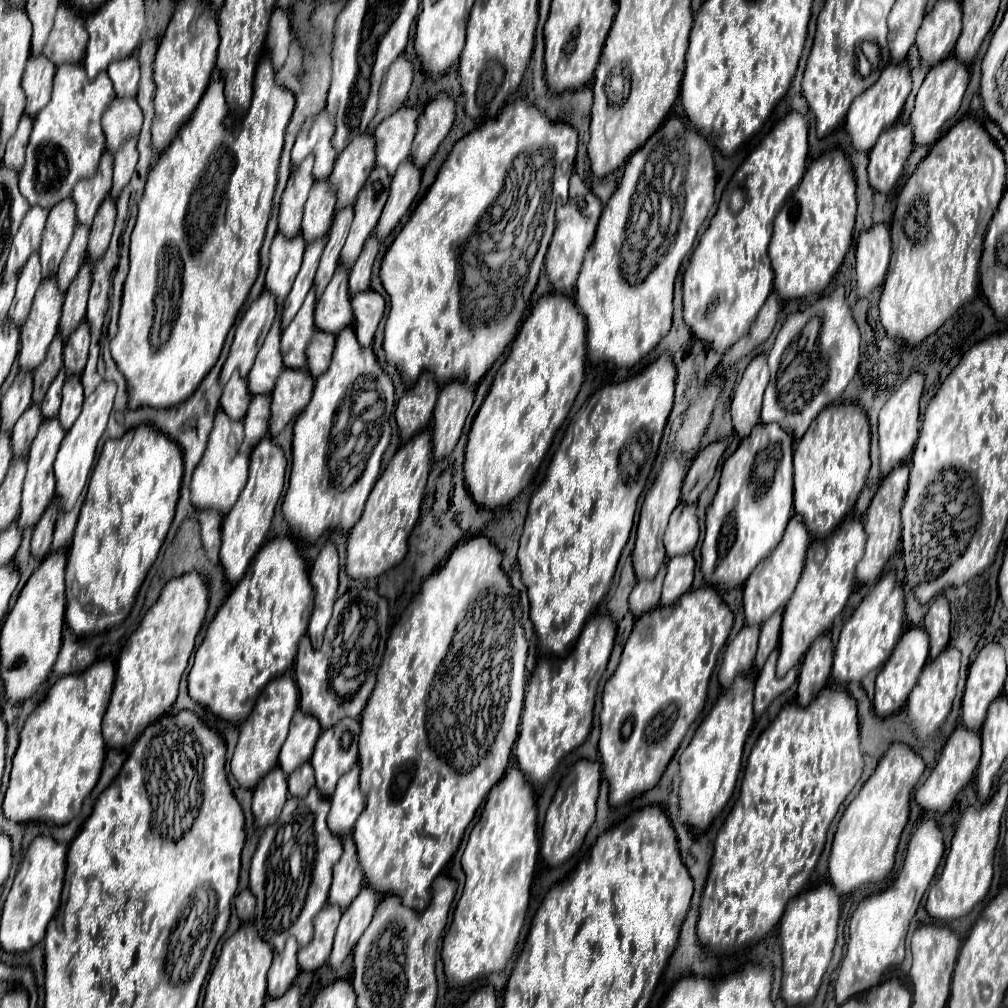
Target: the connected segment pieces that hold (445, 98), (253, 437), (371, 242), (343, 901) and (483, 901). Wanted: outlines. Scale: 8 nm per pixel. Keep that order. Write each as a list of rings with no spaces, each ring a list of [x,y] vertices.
[[[438,94],[428,102],[418,118],[418,132],[412,144],[412,160],[416,168],[424,168],[434,156],[438,144],[446,138],[454,122],[456,104],[448,94]]]
[[[252,396],[250,408],[244,416],[246,436],[244,442],[240,444],[240,452],[254,448],[268,434],[268,422],[270,422],[270,396]]]
[[[372,234],[368,240],[366,240],[366,246],[358,258],[358,262],[354,264],[352,272],[350,272],[350,294],[358,294],[358,292],[364,292],[370,288],[370,274],[372,274],[372,264],[376,260],[376,254],[378,254],[378,240],[376,236]]]
[[[352,836],[344,838],[344,854],[334,866],[334,878],[330,888],[330,904],[340,906],[340,910],[346,910],[354,896],[362,890],[364,876],[360,870],[360,864],[356,860],[356,846]]]
[[[512,768],[490,790],[482,816],[474,824],[462,856],[466,886],[442,944],[444,972],[450,988],[466,986],[478,976],[502,972],[506,968],[526,918],[538,848],[532,788],[526,784],[522,772]]]

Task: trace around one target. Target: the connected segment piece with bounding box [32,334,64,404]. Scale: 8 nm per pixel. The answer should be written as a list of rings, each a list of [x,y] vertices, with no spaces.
[[[58,334],[54,338],[54,344],[50,344],[50,352],[46,354],[46,360],[34,370],[34,374],[32,374],[32,378],[34,378],[34,404],[40,404],[44,400],[48,386],[52,384],[52,380],[60,372],[60,368],[62,368],[62,348],[64,348],[64,340]]]

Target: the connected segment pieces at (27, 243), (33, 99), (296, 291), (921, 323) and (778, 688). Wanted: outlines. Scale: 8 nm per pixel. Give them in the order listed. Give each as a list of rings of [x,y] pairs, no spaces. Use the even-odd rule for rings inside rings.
[[[32,206],[30,208],[26,218],[22,220],[22,226],[20,226],[18,234],[14,236],[2,282],[16,276],[22,270],[22,266],[26,264],[26,260],[30,258],[30,254],[40,250],[40,240],[42,240],[46,218],[48,218],[46,208],[42,208],[42,206]]]
[[[30,56],[22,80],[22,88],[26,92],[26,114],[34,118],[48,102],[52,94],[52,78],[54,64],[46,60],[46,56]]]
[[[326,236],[322,240],[316,240],[314,244],[308,244],[306,246],[306,254],[304,254],[304,262],[302,262],[302,268],[296,276],[296,282],[284,302],[284,310],[282,310],[282,330],[294,320],[296,312],[300,310],[308,290],[312,288],[314,284],[314,274],[316,274],[316,268],[318,268],[318,260],[320,260],[320,254],[324,250],[324,244],[326,244]]]
[[[962,118],[952,126],[930,154],[918,164],[898,196],[898,206],[892,218],[892,260],[888,266],[882,298],[880,322],[890,338],[898,338],[908,346],[918,346],[930,332],[936,332],[962,304],[974,298],[978,290],[978,264],[982,242],[988,224],[1006,190],[1006,162],[1004,154],[988,132],[974,120]],[[924,206],[928,210],[928,232],[924,236]]]
[[[774,650],[770,654],[770,660],[764,664],[764,668],[756,680],[756,688],[754,688],[756,718],[760,718],[766,712],[766,708],[772,704],[772,700],[776,696],[780,696],[784,690],[788,690],[798,678],[798,668],[792,668],[782,680],[778,680],[776,678],[776,658],[778,658],[778,650]]]

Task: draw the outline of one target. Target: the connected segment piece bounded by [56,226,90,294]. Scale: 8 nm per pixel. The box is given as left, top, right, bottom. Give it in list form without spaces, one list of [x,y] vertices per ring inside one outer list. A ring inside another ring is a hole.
[[[78,226],[76,232],[74,232],[72,244],[70,244],[66,256],[62,258],[60,270],[58,270],[58,274],[56,274],[58,288],[60,288],[62,294],[68,290],[70,282],[76,278],[80,266],[82,266],[84,260],[86,260],[86,242],[88,242],[88,232],[90,232],[90,228],[82,228],[82,226]]]

